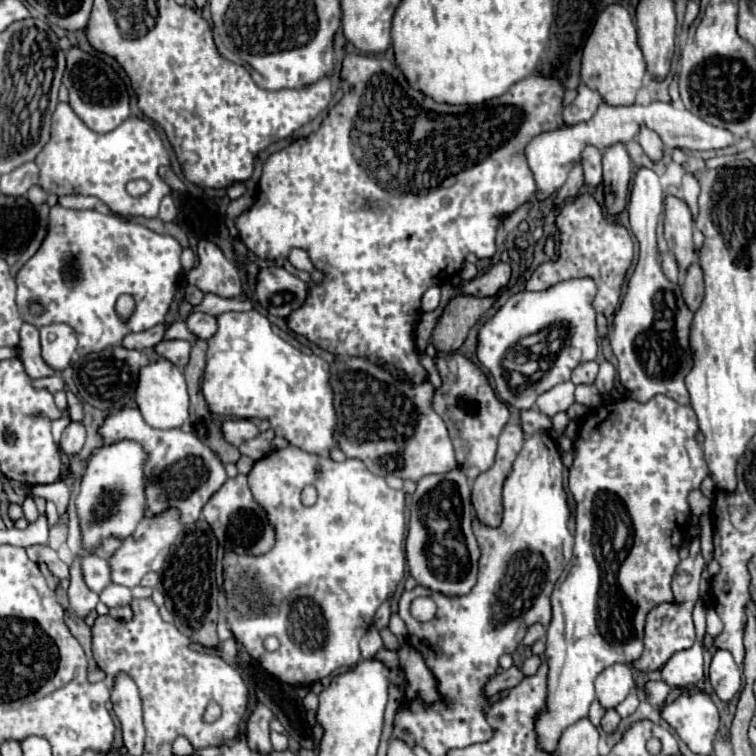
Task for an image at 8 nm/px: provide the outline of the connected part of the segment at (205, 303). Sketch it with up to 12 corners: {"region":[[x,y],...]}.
{"region":[[217,295],[193,307],[207,315],[223,311],[251,311],[253,301],[237,297],[223,299]]}

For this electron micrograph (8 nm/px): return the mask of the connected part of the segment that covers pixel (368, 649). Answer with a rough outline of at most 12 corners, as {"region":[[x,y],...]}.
{"region":[[367,629],[359,647],[361,657],[375,653],[383,647],[379,629]]}

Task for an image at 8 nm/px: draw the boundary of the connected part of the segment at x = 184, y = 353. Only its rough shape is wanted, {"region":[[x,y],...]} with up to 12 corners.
{"region":[[161,341],[155,345],[159,357],[179,369],[189,361],[189,341]]}

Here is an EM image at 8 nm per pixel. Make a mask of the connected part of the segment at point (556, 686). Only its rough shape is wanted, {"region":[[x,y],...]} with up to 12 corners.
{"region":[[607,401],[575,439],[545,751],[677,603],[697,417]]}

